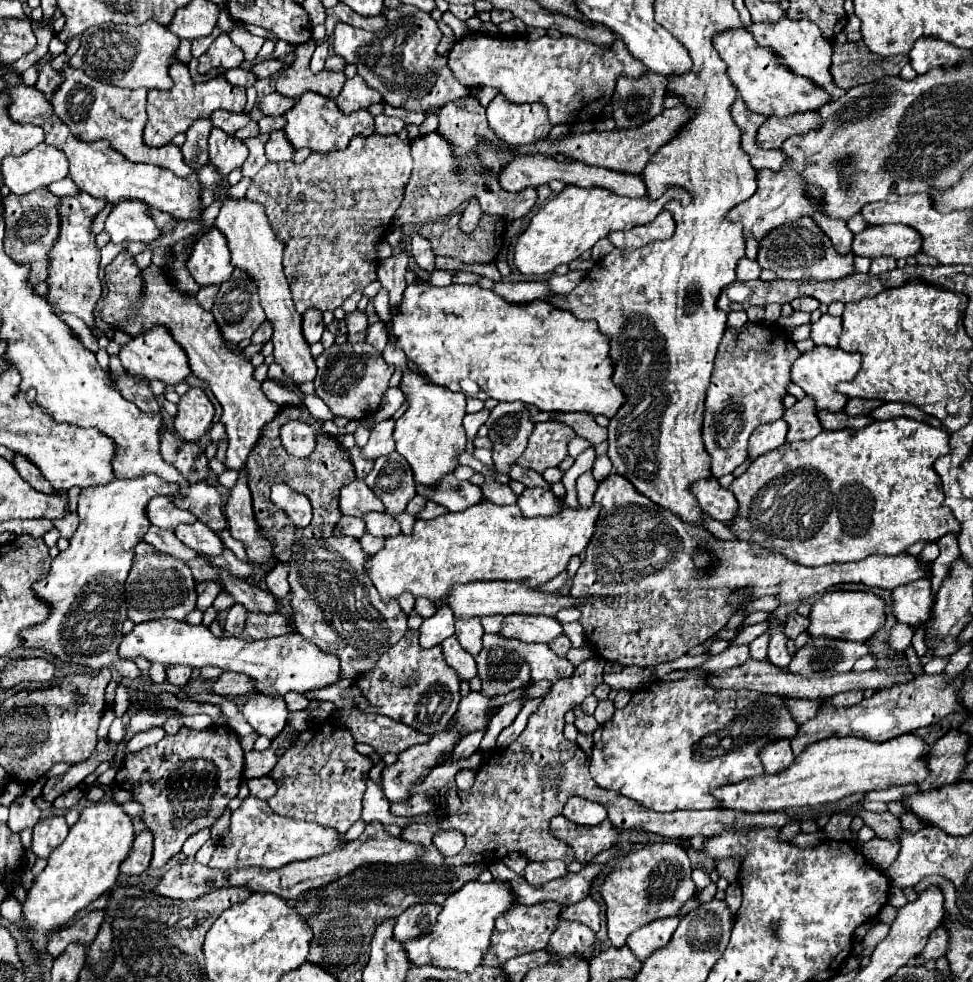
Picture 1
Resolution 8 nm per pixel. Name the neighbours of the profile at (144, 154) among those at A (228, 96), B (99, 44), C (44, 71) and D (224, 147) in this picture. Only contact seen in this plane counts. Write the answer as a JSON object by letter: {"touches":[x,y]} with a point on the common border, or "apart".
{"A":{"touches":[144,127]},"B":{"touches":[105,82]},"C":{"touches":[57,84]},"D":"apart"}

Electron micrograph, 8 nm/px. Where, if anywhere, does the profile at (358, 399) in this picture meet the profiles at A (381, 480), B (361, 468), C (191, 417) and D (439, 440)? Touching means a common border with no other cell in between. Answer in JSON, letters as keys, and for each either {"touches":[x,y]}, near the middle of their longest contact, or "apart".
{"A":"apart","B":"apart","C":"apart","D":{"touches":[386,361]}}

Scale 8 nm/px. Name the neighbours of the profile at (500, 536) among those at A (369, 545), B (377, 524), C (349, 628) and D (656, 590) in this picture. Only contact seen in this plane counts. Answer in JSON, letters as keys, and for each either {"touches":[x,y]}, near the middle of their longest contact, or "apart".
{"A":{"touches":[378,549]},"B":{"touches":[392,536]},"C":{"touches":[374,585]},"D":{"touches":[594,525]}}

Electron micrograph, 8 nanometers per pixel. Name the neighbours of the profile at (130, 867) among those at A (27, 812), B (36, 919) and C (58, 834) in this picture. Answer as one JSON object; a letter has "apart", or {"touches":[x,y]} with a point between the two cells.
{"A":"apart","B":{"touches":[128,856]},"C":"apart"}

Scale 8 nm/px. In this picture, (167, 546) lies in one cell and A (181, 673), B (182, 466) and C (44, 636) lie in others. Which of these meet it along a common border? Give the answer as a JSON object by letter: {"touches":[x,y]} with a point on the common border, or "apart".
{"A":"apart","B":"apart","C":{"touches":[146,533]}}

